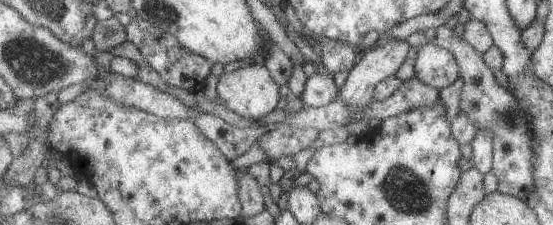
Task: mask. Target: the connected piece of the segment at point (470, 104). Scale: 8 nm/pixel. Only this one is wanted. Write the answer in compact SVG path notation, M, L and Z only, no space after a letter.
M444 24L428 28L424 32L427 42L449 50L455 58L458 76L462 81L459 96L461 112L465 112L477 130L493 132L490 171L498 181L496 191L524 201L533 187L531 135L526 127L528 118L524 110L506 87L501 87L494 81L493 72L483 61L482 54L475 51L461 35L455 35L454 31Z

